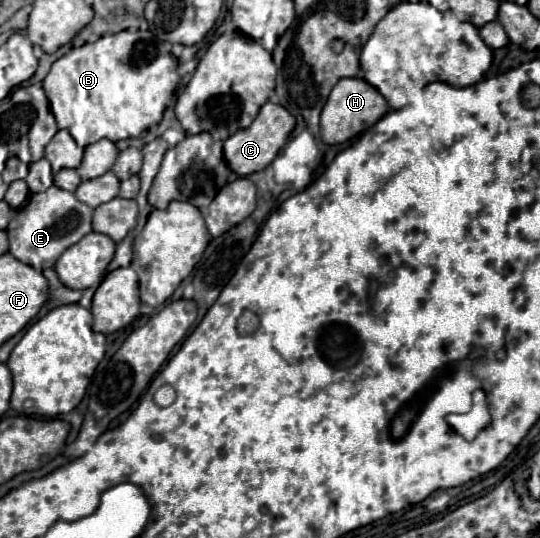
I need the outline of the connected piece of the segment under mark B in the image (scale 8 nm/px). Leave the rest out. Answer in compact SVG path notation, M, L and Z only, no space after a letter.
M134 16L131 24L119 33L99 37L95 43L73 47L51 65L49 75L43 79L57 127L67 129L81 147L99 139L139 137L147 127L161 121L167 101L179 83L171 43L157 41L149 33L144 16Z

